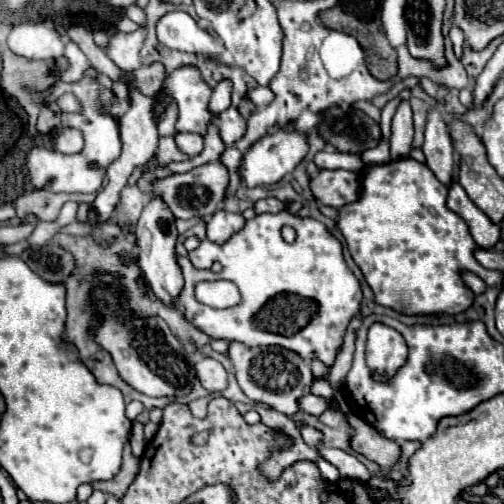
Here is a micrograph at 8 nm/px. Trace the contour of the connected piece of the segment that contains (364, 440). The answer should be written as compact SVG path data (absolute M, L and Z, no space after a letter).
M348 414L350 424L354 426L356 434L352 438L352 448L372 462L376 462L382 470L392 470L398 458L402 456L400 446L394 440L388 440L386 436L380 436L376 428L372 428L362 416Z

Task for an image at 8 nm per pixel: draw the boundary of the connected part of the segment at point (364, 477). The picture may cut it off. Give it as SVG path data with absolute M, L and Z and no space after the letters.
M320 450L320 454L330 460L338 468L342 478L350 478L366 483L371 477L364 464L356 460L354 454L348 454L344 450Z

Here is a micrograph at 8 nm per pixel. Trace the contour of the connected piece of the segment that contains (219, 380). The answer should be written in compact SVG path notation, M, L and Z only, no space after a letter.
M202 358L196 364L196 374L208 392L220 392L226 388L226 370L218 360Z

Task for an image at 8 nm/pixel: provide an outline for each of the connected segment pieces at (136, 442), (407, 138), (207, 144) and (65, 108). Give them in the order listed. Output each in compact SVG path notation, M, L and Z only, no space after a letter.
M134 422L132 424L132 434L130 434L130 446L134 456L140 456L144 450L144 444L148 444L148 440L144 440L144 424Z
M402 100L394 120L392 120L392 138L390 138L390 156L396 160L398 156L406 156L412 148L414 136L414 122L412 122L412 108L408 100Z
M214 126L208 128L208 134L204 136L204 150L202 154L198 154L194 160L198 164L204 164L204 162L218 162L220 160L220 152L224 152L226 146L222 144L222 140L218 138L218 132Z
M64 94L58 100L58 106L60 106L62 112L76 112L76 110L80 110L80 104L78 104L78 100L72 94Z

